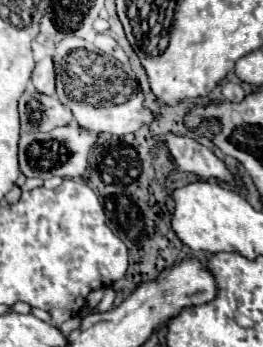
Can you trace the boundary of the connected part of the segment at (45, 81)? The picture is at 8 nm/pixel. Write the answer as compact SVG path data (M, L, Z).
M50 56L36 64L32 72L32 86L46 96L54 96L54 66Z

